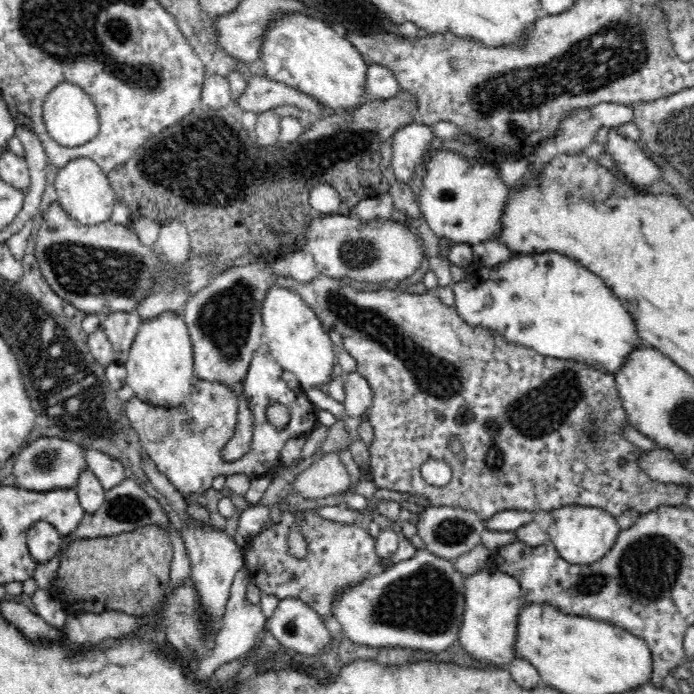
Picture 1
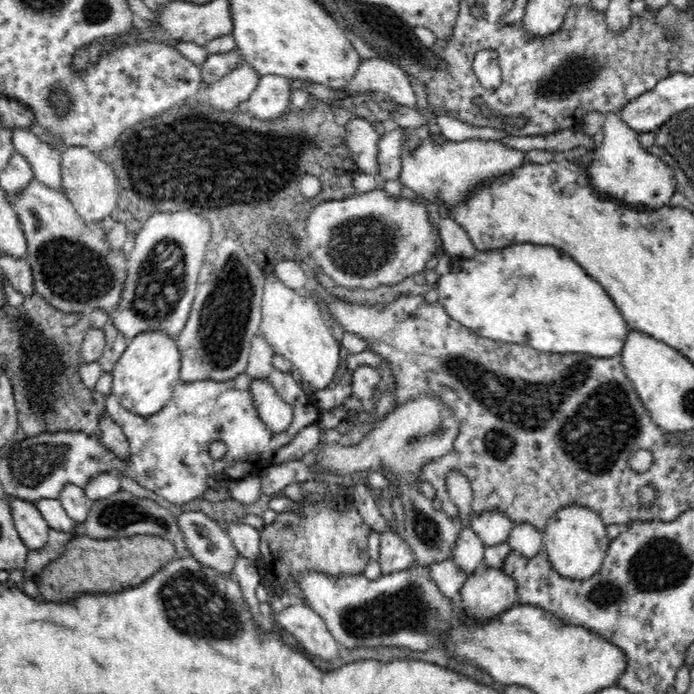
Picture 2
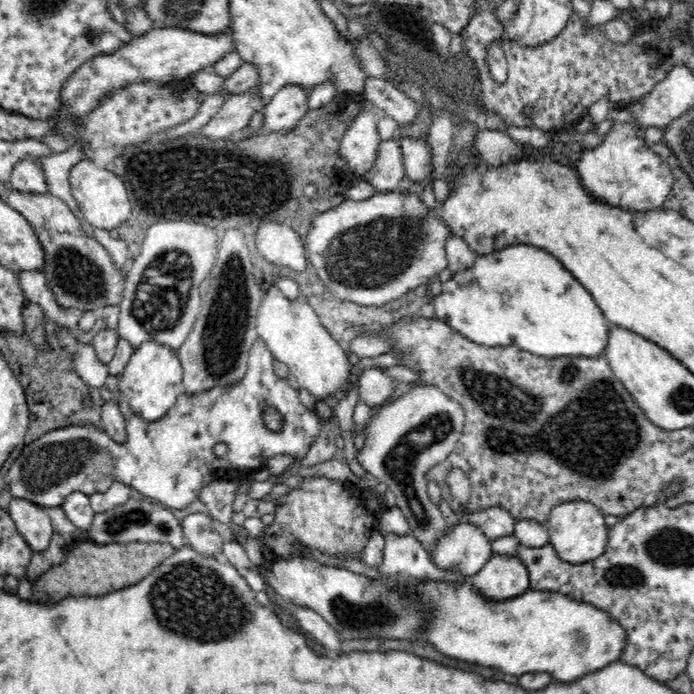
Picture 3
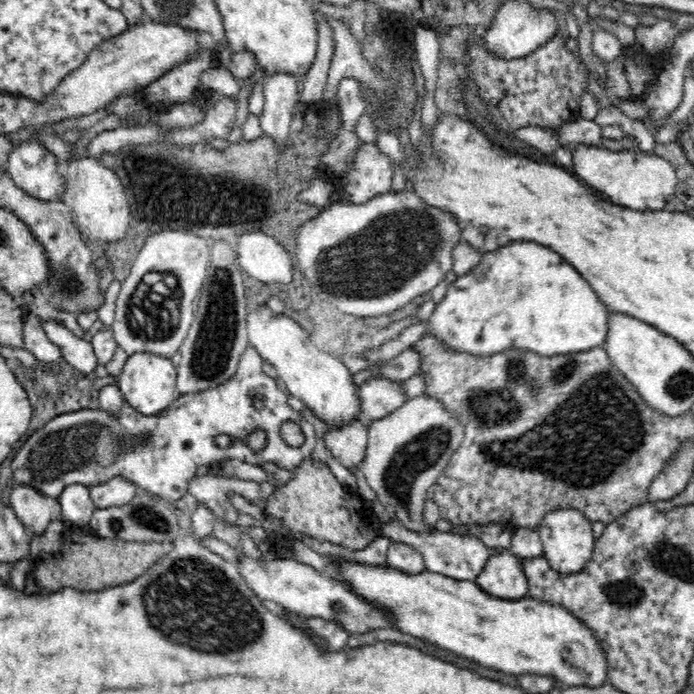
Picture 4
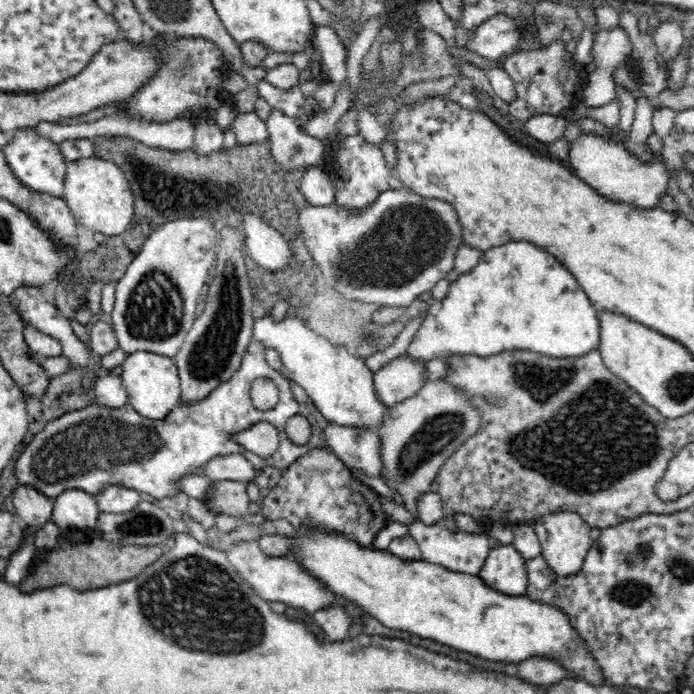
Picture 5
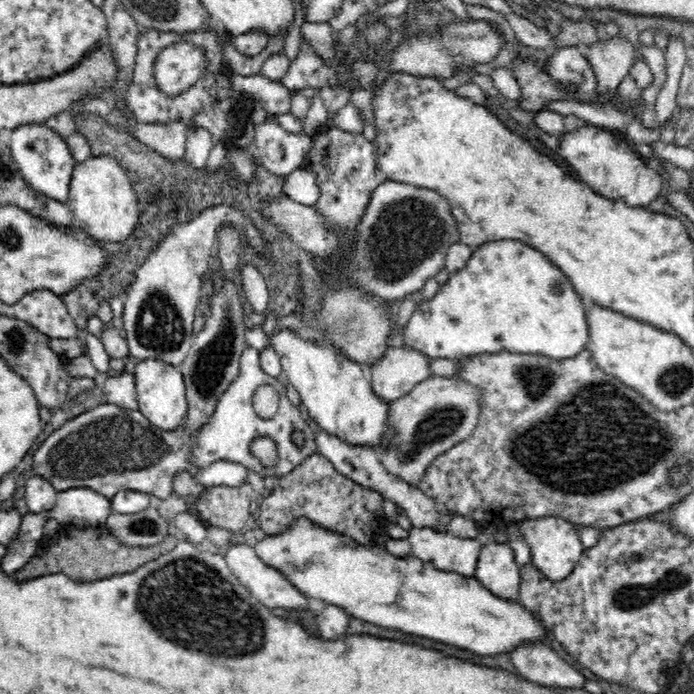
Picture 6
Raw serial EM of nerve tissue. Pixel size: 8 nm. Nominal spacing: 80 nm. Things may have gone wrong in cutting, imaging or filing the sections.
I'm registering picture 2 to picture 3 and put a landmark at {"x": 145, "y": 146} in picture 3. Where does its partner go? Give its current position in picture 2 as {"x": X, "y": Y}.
{"x": 138, "y": 128}

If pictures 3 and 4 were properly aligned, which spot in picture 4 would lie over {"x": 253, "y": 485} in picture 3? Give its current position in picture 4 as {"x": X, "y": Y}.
{"x": 251, "y": 484}

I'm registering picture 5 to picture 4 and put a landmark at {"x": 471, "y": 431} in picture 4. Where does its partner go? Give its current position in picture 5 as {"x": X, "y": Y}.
{"x": 478, "y": 423}

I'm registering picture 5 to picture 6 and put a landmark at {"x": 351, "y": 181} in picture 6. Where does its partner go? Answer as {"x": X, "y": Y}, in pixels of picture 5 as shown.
{"x": 360, "y": 186}

